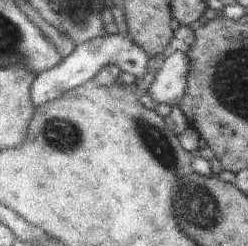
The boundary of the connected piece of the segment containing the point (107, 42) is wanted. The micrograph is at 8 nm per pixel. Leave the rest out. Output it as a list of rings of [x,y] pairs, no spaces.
[[[109,35],[77,45],[69,57],[63,59],[56,67],[41,73],[33,82],[33,101],[39,107],[47,101],[61,97],[64,92],[75,89],[92,81],[104,66],[115,65],[121,72],[143,79],[148,72],[150,56],[128,35]]]

